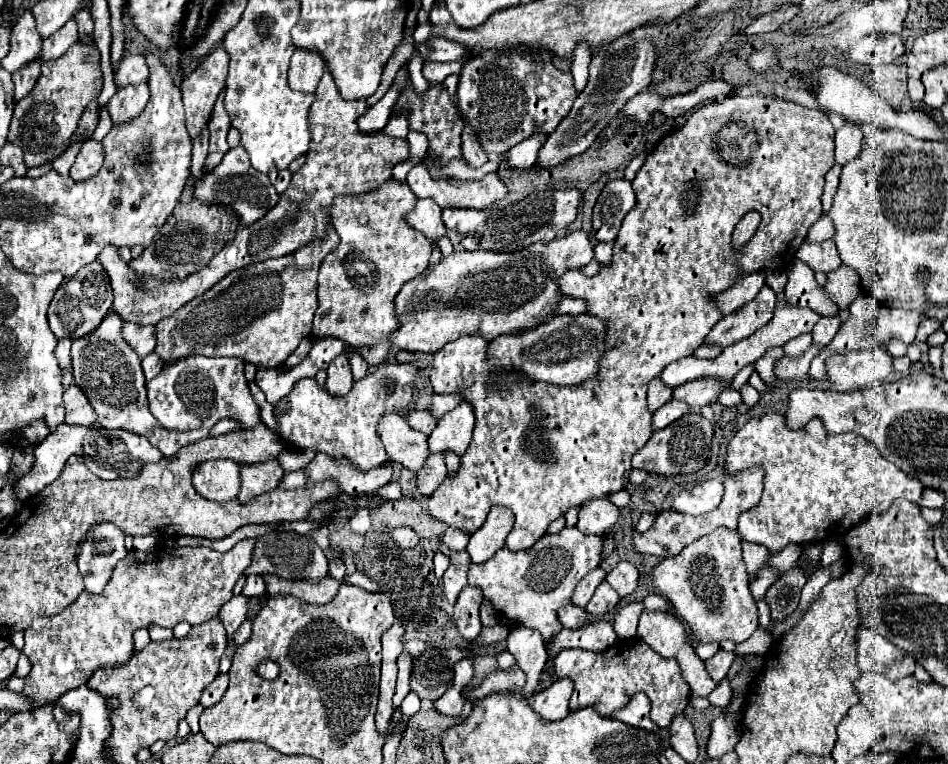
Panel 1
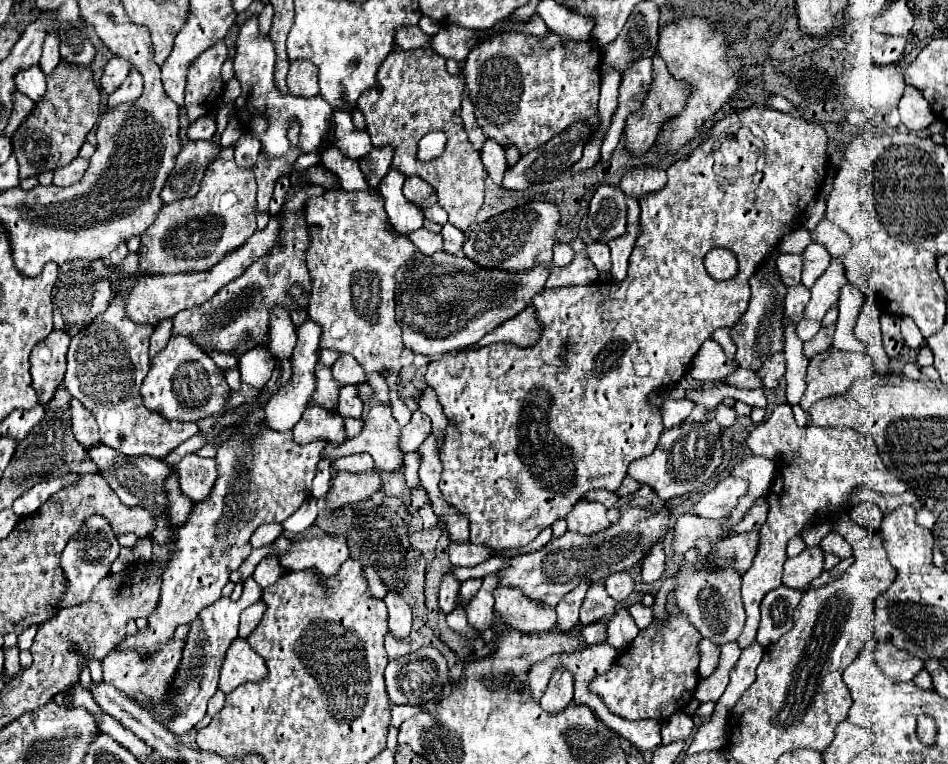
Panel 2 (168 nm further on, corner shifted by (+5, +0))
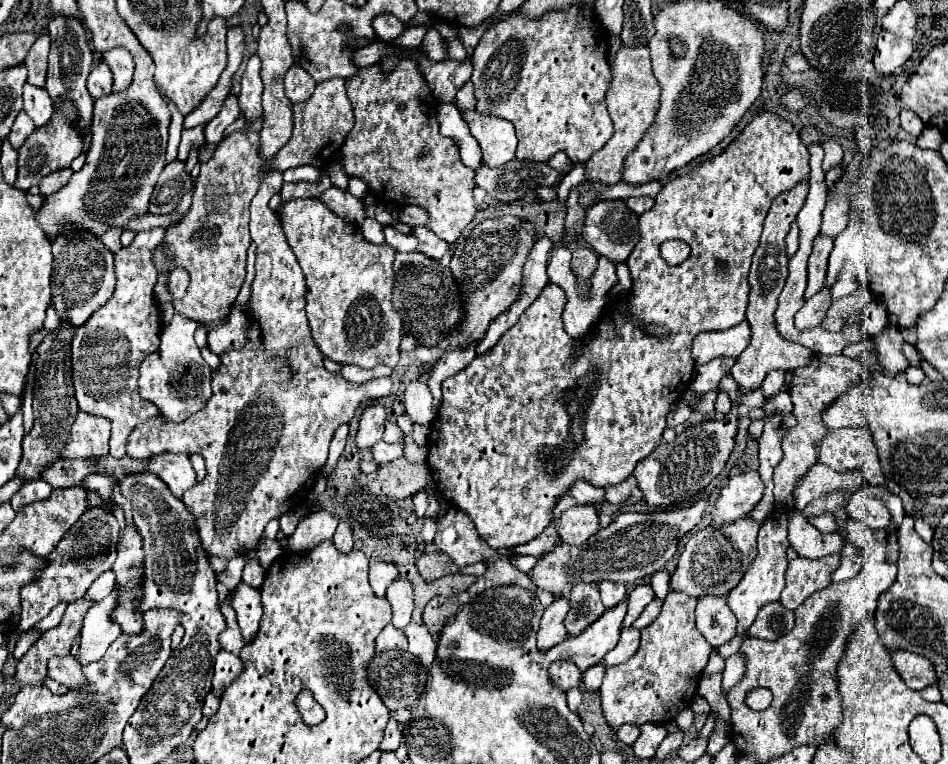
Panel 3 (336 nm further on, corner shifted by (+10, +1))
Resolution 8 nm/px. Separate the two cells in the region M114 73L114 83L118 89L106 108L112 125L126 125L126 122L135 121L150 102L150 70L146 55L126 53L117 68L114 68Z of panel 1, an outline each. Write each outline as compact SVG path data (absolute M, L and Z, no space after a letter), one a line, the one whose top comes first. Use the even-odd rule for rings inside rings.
M126 53L117 68L114 68L114 73L117 88L148 83L150 70L146 55Z
M148 83L118 88L106 105L112 125L126 125L126 122L135 121L149 102Z

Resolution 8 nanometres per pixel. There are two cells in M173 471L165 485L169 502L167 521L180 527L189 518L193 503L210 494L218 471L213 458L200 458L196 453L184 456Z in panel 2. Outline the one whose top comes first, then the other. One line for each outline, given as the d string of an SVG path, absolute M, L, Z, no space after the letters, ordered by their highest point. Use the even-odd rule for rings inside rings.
M196 453L184 456L173 466L179 490L189 500L199 502L210 494L218 476L213 458L200 458Z
M173 472L166 482L166 493L169 502L167 521L173 527L180 527L189 518L193 503L179 490L177 475Z

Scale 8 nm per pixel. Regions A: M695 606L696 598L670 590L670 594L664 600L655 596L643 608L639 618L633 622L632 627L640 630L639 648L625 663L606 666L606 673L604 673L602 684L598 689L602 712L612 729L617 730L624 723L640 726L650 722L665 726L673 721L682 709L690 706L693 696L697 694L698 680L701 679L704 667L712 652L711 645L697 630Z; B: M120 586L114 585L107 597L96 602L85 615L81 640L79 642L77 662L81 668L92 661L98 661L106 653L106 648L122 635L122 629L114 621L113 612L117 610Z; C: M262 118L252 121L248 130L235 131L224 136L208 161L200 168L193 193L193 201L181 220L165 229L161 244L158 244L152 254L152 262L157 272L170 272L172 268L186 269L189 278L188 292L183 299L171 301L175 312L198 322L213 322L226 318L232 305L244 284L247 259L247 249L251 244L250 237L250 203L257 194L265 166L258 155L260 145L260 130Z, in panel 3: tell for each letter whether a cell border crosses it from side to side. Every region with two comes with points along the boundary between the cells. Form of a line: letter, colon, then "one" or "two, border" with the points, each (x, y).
A: two, border (663, 600), (658, 614), (640, 630)
B: one
C: one

